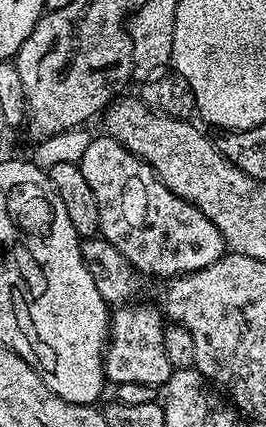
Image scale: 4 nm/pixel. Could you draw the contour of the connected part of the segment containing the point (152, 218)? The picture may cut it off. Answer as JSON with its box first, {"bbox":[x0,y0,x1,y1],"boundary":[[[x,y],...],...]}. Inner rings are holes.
{"bbox":[79,137,227,280],"boundary":[[[90,137],[79,165],[91,192],[95,192],[95,200],[99,200],[100,237],[115,244],[138,274],[168,280],[206,270],[225,257],[227,247],[219,228],[199,208],[175,196],[157,179],[157,173],[123,148],[119,140],[100,137]]]}

